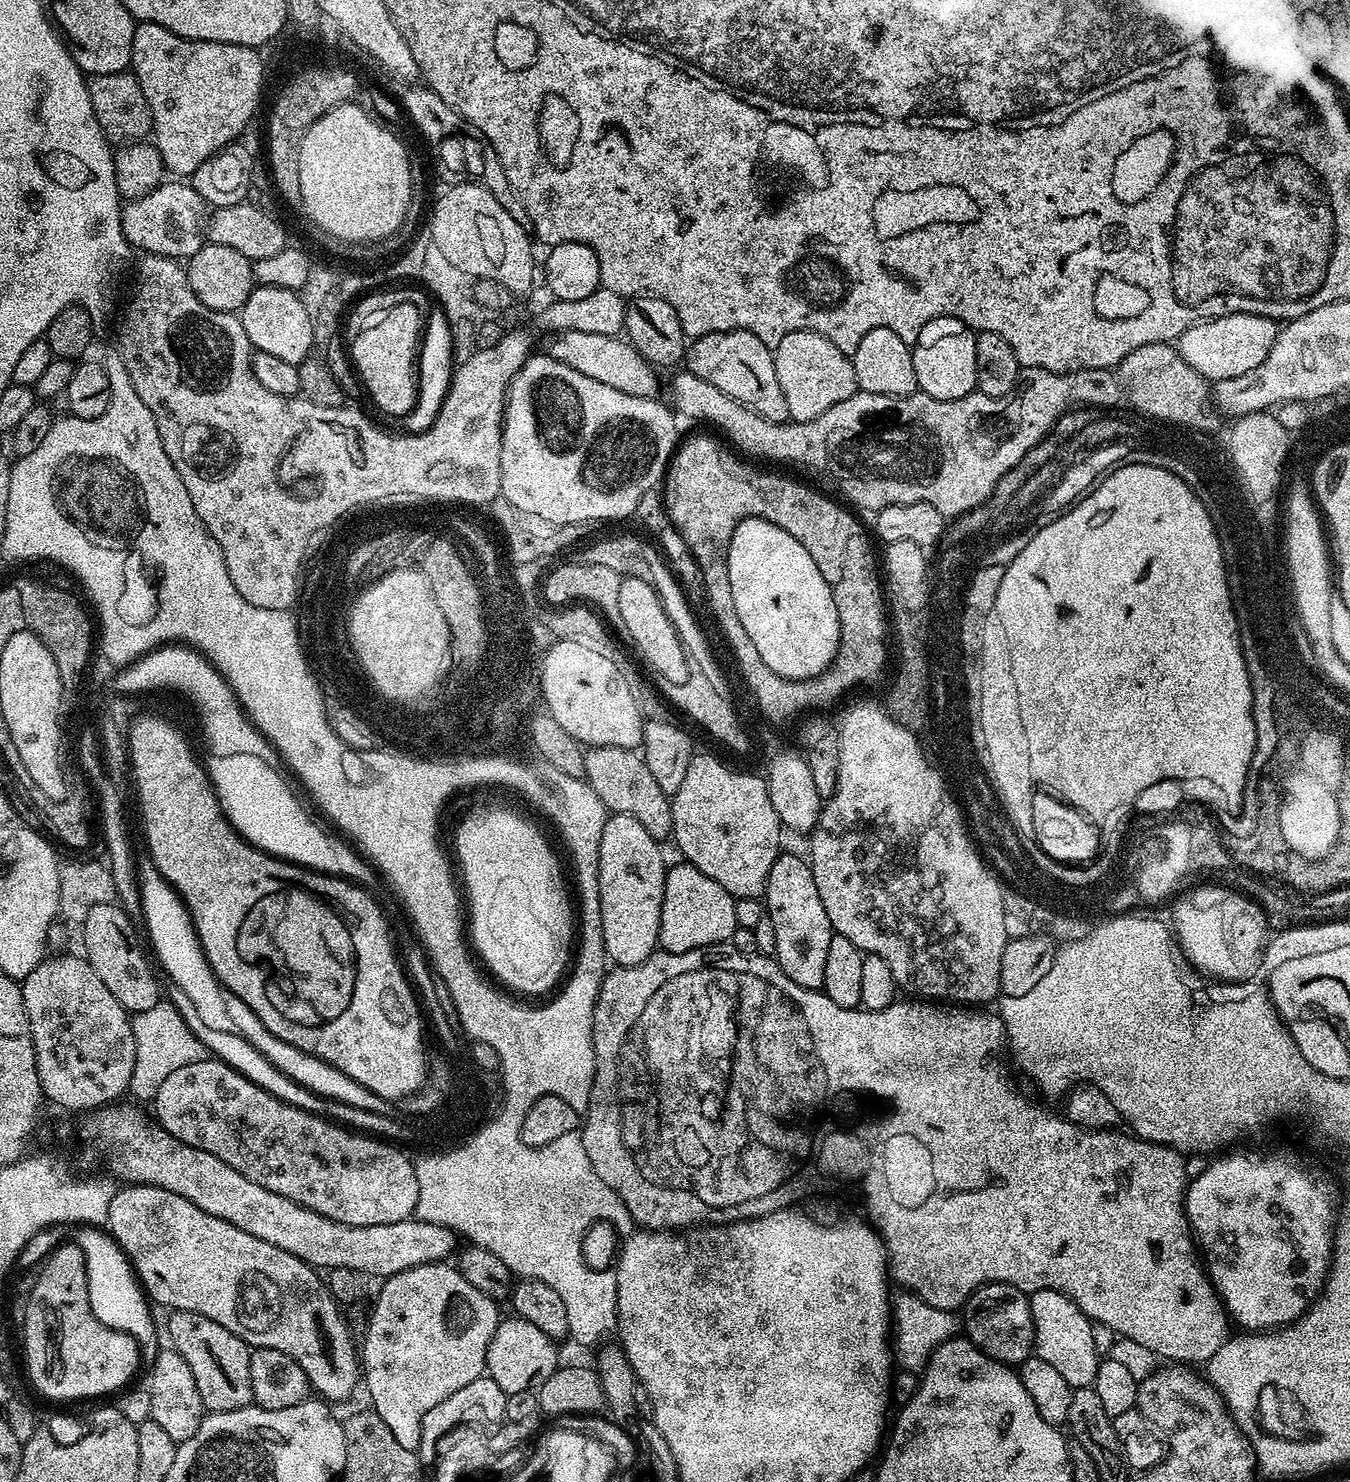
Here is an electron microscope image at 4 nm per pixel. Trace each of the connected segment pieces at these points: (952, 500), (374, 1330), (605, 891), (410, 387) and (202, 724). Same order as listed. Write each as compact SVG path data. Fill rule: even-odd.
M1026 368L1018 384L1015 391L1002 398L990 398L977 390L957 400L939 400L919 390L911 396L887 396L857 390L853 396L846 398L846 402L830 406L830 410L826 410L826 414L818 414L818 418L783 424L762 418L762 414L730 398L730 394L722 394L718 386L702 382L702 378L687 370L681 370L669 384L667 381L666 392L668 388L667 399L681 417L684 415L688 420L705 420L713 424L717 428L715 431L725 432L720 434L745 457L761 456L764 460L801 464L804 468L813 468L829 476L840 487L839 495L849 505L857 504L860 508L879 510L895 504L926 502L944 517L955 518L984 504L990 498L994 486L998 486L998 478L1002 478L1006 470L1015 466L1022 454L1026 454L1026 450L1030 450L1043 436L1049 435L1056 425L1056 419L1073 406L1112 410L1110 408L1122 400L1120 382L1116 379L1115 371L1110 368L1087 368L1077 372L1047 372L1041 368Z
M448 1262L414 1266L410 1270L402 1270L398 1274L387 1277L381 1284L384 1285L381 1286L380 1293L376 1296L376 1305L373 1306L372 1313L368 1316L368 1329L364 1332L364 1344L362 1340L362 1384L363 1387L364 1384L368 1387L368 1396L372 1399L371 1411L376 1412L378 1418L382 1418L382 1422L386 1422L386 1426L390 1426L390 1431L401 1446L406 1446L406 1450L416 1452L420 1446L422 1418L426 1418L426 1413L434 1406L438 1406L438 1402L450 1398L450 1394L462 1390L462 1386L474 1382L474 1378L485 1375L488 1367L490 1338L494 1338L494 1330L501 1322L502 1313L496 1309L499 1308L497 1301L486 1298L486 1294L482 1294L482 1290L474 1290L474 1286L470 1286L470 1282L466 1282L466 1278L462 1278L459 1270Z
M609 815L602 830L602 846L598 846L598 890L602 910L602 938L609 961L621 968L638 966L657 951L662 922L662 898L666 863L660 853L661 845L633 816Z
M414 305L396 306L375 327L362 330L351 346L351 361L359 383L388 416L403 418L416 404L418 349L422 339L422 312Z
M166 644L163 648L155 648L148 655L148 658L141 661L135 668L123 672L123 676L118 679L120 682L120 694L127 696L136 696L139 692L156 692L159 688L169 688L172 692L181 692L190 703L196 707L196 712L200 715L198 720L199 731L202 732L208 728L208 740L212 740L212 748L216 752L248 752L248 756L260 756L260 760L267 760L268 765L279 769L282 761L280 753L273 748L272 743L255 728L245 714L240 700L234 694L234 690L222 678L222 674L210 663L201 652L195 652L192 648L181 646L179 644Z

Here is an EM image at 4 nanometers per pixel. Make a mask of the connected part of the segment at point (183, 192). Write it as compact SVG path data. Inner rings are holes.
M165 182L150 194L127 201L120 209L122 234L133 249L153 256L168 256L177 262L187 261L206 242L206 205L188 182Z

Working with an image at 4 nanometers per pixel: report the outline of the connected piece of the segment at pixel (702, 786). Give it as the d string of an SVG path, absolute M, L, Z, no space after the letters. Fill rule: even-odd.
M693 755L690 766L686 766L686 778L682 778L682 786L671 793L672 802L672 835L676 840L676 848L683 859L694 865L706 878L714 878L718 886L722 886L733 898L751 900L764 895L768 884L770 866L774 866L780 855L779 834L782 829L778 814L774 814L774 806L770 806L768 781L763 775L751 776L748 772L735 772L727 768L716 756Z

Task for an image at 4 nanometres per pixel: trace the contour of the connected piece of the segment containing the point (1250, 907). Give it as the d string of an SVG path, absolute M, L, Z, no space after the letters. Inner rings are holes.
M1202 886L1186 894L1181 893L1174 906L1173 933L1187 957L1188 963L1198 972L1220 982L1244 982L1261 969L1263 952L1270 937L1270 925L1265 909L1251 897L1228 888Z

